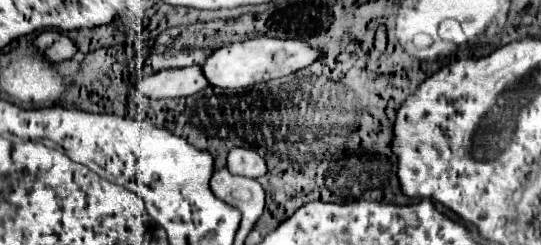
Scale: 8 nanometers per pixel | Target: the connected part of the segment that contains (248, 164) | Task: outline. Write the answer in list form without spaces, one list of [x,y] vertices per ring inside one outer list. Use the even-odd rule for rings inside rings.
[[[232,148],[228,152],[228,170],[238,176],[260,178],[268,172],[264,158],[250,148]]]

